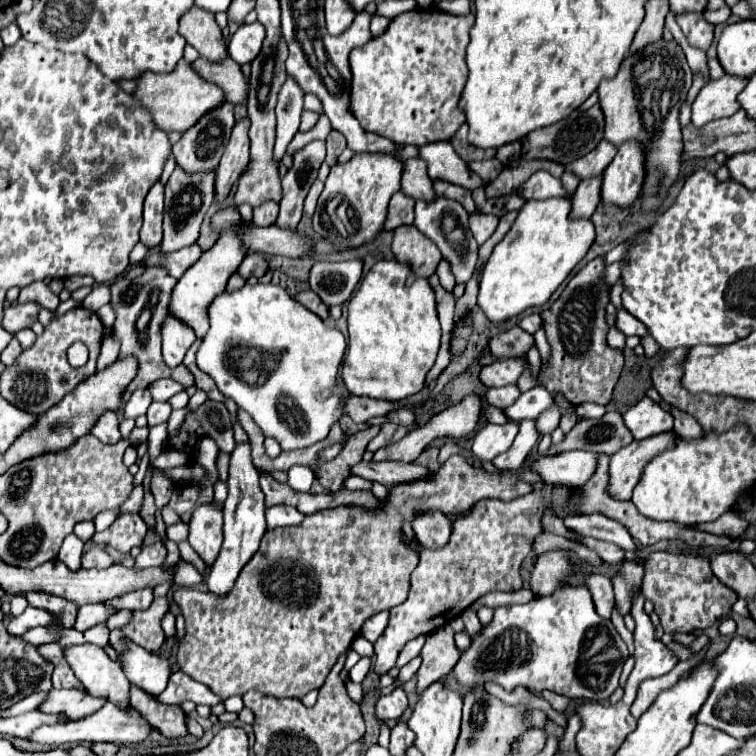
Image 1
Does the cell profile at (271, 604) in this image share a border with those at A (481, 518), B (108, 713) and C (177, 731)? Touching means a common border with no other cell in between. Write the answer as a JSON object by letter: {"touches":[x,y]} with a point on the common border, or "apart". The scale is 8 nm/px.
{"A":{"touches":[409,578]},"B":"apart","C":"apart"}

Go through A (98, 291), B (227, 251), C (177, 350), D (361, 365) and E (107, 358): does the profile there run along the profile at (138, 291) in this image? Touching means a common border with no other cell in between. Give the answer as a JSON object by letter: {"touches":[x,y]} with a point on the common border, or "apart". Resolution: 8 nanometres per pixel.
{"A":{"touches":[110,292]},"B":{"touches":[170,295]},"C":{"touches":[160,346]},"D":"apart","E":{"touches":[118,345]}}

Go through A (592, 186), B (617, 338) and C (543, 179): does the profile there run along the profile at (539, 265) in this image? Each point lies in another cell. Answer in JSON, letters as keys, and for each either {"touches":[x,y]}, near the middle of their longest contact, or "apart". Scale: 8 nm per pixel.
{"A":{"touches":[570,212]},"B":"apart","C":{"touches":[545,198]}}

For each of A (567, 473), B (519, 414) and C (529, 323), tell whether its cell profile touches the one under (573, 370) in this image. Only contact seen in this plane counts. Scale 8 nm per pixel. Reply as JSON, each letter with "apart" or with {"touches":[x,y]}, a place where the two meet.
{"A":"apart","B":{"touches":[546,388]},"C":{"touches":[542,321]}}

